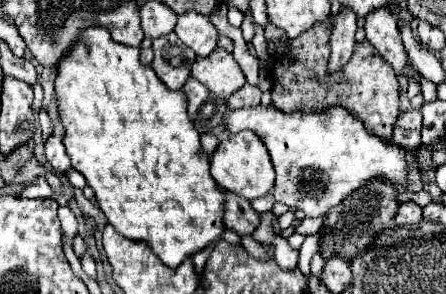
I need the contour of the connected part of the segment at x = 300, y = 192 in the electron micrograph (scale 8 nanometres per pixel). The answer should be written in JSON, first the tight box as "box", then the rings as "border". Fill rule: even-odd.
{"box":[226,105,408,217],"border":[[[258,105],[226,113],[230,133],[252,129],[266,145],[274,169],[276,183],[272,195],[276,201],[300,209],[306,217],[324,217],[358,187],[372,179],[386,179],[398,189],[408,189],[406,151],[394,141],[370,135],[360,119],[354,119],[344,107],[330,107],[324,113],[284,113],[274,105]]]}

